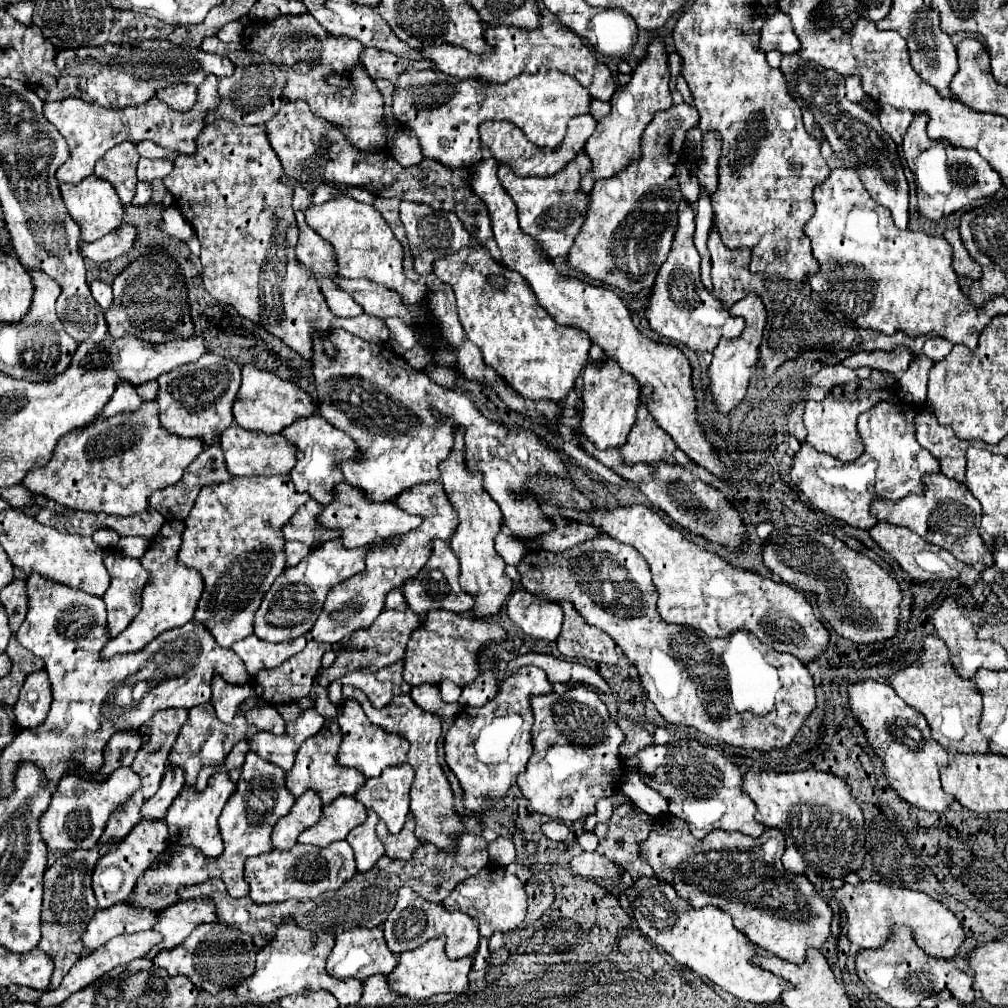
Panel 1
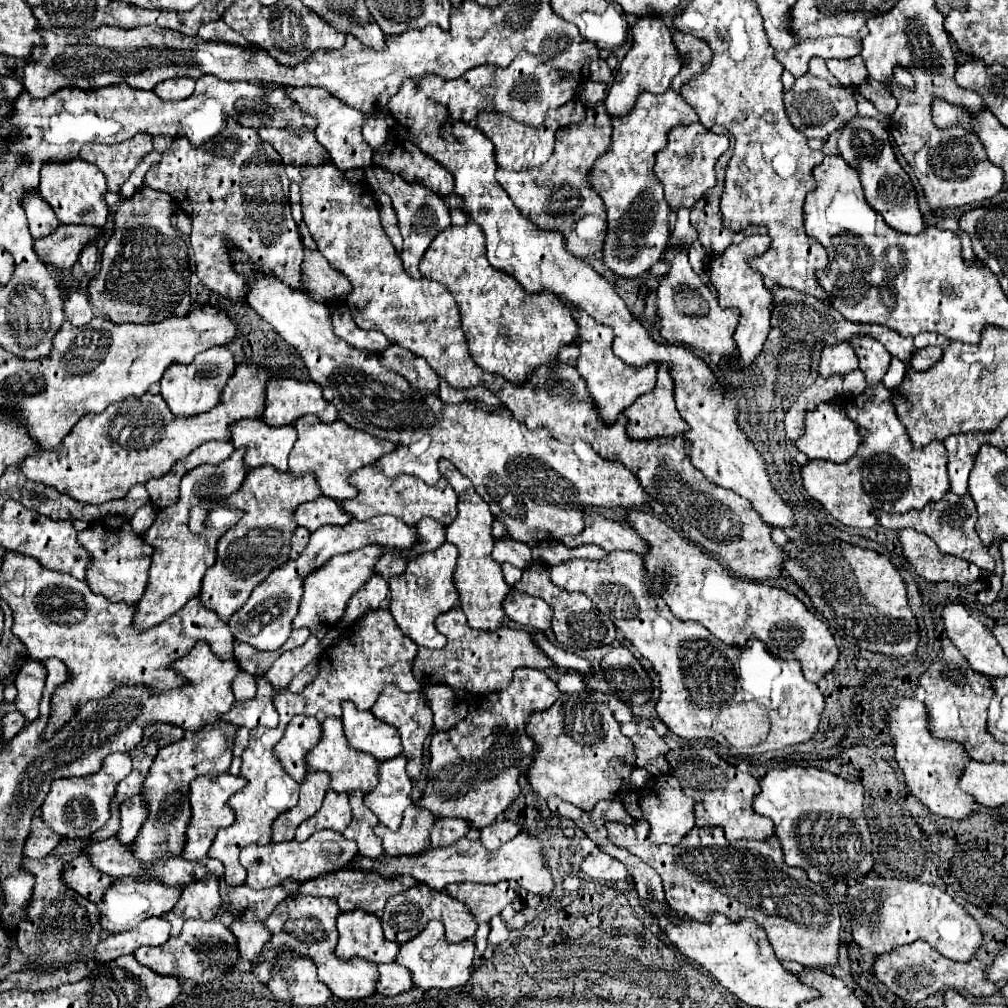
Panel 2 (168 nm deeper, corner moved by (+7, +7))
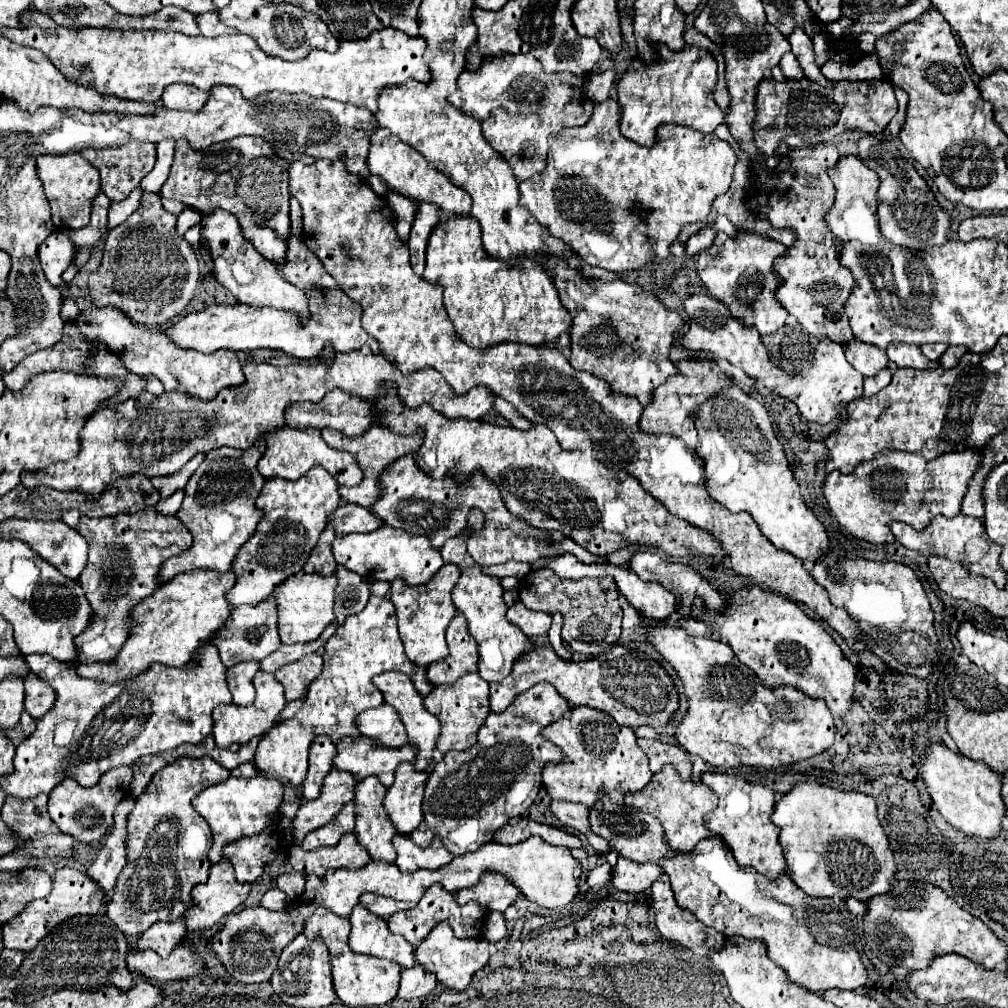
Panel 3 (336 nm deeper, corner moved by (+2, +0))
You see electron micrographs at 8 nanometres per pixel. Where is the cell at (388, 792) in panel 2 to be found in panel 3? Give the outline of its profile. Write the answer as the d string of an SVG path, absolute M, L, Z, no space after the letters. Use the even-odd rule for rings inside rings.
M402 762L396 768L396 780L388 788L384 808L400 834L410 834L424 818L422 796L428 774L418 772L414 764Z

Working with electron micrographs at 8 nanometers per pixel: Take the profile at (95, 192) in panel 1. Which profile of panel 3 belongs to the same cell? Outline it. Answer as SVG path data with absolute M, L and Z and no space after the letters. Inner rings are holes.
M80 152L64 154L64 156L38 156L36 158L36 172L44 184L46 198L52 208L52 220L56 228L82 228L90 222L90 208L92 198L100 190L100 174L98 170L88 164Z

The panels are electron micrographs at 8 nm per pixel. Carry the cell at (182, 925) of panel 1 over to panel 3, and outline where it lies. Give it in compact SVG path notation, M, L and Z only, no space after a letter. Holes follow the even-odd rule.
M224 856L220 864L210 868L206 884L192 890L194 908L186 912L188 930L204 930L214 926L220 918L238 910L252 890L252 884L242 884L234 878L230 860Z

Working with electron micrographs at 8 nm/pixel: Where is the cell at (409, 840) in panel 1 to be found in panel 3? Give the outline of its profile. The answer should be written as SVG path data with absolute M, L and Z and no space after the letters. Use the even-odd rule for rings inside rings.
M396 836L394 838L394 848L396 848L396 866L402 872L416 872L418 868L426 870L438 870L440 866L446 866L452 862L452 854L444 848L442 840L436 838L430 846L420 848L416 846L408 836Z

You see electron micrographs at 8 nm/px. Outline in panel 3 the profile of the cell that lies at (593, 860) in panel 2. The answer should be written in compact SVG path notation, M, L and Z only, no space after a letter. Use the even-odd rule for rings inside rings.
M618 858L618 868L614 870L612 884L622 892L644 894L650 890L652 882L664 874L664 868L656 862L640 864L628 858Z

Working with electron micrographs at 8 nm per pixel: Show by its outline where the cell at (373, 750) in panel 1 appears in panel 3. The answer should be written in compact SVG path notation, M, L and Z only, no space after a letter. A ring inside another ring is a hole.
M386 702L378 708L364 710L364 714L360 714L358 718L358 726L364 736L372 738L382 746L402 748L408 744L406 730L404 730L404 724L400 722L400 716Z

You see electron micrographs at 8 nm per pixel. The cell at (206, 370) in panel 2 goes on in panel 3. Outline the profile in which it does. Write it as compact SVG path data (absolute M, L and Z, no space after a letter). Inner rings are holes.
M86 308L76 320L76 326L84 340L92 344L104 344L108 352L116 354L134 374L154 374L156 378L160 378L166 392L178 390L200 396L202 400L210 400L222 388L238 386L240 382L244 382L242 366L236 352L218 350L214 354L200 354L196 350L182 350L182 346L176 346L176 342L172 342L172 338L168 338L164 330L140 330L140 326L130 322L130 318L118 308Z

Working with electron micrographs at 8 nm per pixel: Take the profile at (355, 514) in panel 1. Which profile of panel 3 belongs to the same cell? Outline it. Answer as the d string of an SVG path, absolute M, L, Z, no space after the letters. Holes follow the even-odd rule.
M406 454L400 460L396 460L382 476L382 498L374 504L372 512L384 520L384 524L402 528L410 534L422 534L426 536L434 548L442 548L448 538L454 538L468 530L468 514L470 510L478 508L484 514L484 526L482 530L470 532L470 538L480 538L480 556L472 556L480 566L492 566L492 564L504 564L508 560L528 562L534 564L540 558L550 558L558 554L574 554L584 564L598 564L608 562L606 556L588 554L582 546L572 542L568 536L560 534L558 530L536 530L534 526L528 526L524 518L516 518L508 508L504 506L500 492L480 470L468 478L468 482L456 482L452 474L448 478L436 480L420 466L416 466L414 454Z

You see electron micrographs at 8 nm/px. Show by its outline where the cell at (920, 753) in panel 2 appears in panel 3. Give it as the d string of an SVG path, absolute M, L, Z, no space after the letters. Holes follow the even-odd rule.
M932 744L926 750L920 776L928 784L936 810L960 832L976 838L996 838L1000 834L1006 804L1000 796L998 774L988 770L984 762L974 762L962 754L956 754L944 744Z

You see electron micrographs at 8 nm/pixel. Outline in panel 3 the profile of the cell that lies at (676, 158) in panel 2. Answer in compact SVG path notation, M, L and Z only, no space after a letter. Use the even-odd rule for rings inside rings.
M608 98L608 100L598 102L594 106L594 114L592 114L592 118L588 120L586 126L582 126L582 128L566 128L566 130L562 130L560 134L554 136L554 140L550 144L550 152L548 152L548 166L544 168L544 172L540 172L536 178L520 182L520 206L524 206L544 228L548 228L548 232L554 238L560 238L566 246L570 246L570 250L576 256L580 256L580 260L584 264L596 266L596 268L604 268L604 270L610 270L610 272L618 272L618 274L620 272L630 272L630 270L638 270L638 268L646 266L646 264L660 262L660 260L668 258L670 244L678 238L678 232L686 224L690 224L690 222L706 222L714 198L720 196L720 194L726 194L728 188L730 188L736 160L738 160L738 156L732 150L732 146L728 142L720 140L716 134L702 134L702 132L696 132L696 130L686 128L686 126L678 126L678 124L664 124L664 126L660 126L654 146L650 146L650 148L640 146L640 144L636 144L636 142L632 142L632 140L628 140L626 136L620 134L620 106L618 106L618 102L614 98ZM636 206L640 210L644 210L646 214L644 216L636 214L634 212Z

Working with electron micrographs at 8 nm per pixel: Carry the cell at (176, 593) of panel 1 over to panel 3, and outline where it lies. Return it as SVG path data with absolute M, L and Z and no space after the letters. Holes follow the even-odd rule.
M264 436L256 438L256 442L248 450L236 448L216 448L206 454L204 462L188 480L184 488L186 496L182 508L178 510L178 518L194 536L194 544L180 556L168 558L162 566L162 580L172 578L178 572L186 572L192 568L206 568L226 572L232 566L236 552L242 548L248 538L256 532L260 518L264 516L262 510L256 508L256 498L264 486L264 478L260 476L256 464L266 450Z

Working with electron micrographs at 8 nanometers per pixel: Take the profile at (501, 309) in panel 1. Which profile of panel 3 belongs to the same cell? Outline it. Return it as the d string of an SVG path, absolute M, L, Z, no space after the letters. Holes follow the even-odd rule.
M456 214L438 222L426 246L424 280L442 284L444 308L456 332L476 350L502 342L554 342L572 326L572 318L562 306L544 266L540 262L508 266L508 262L488 258L480 242L480 226L472 216Z

